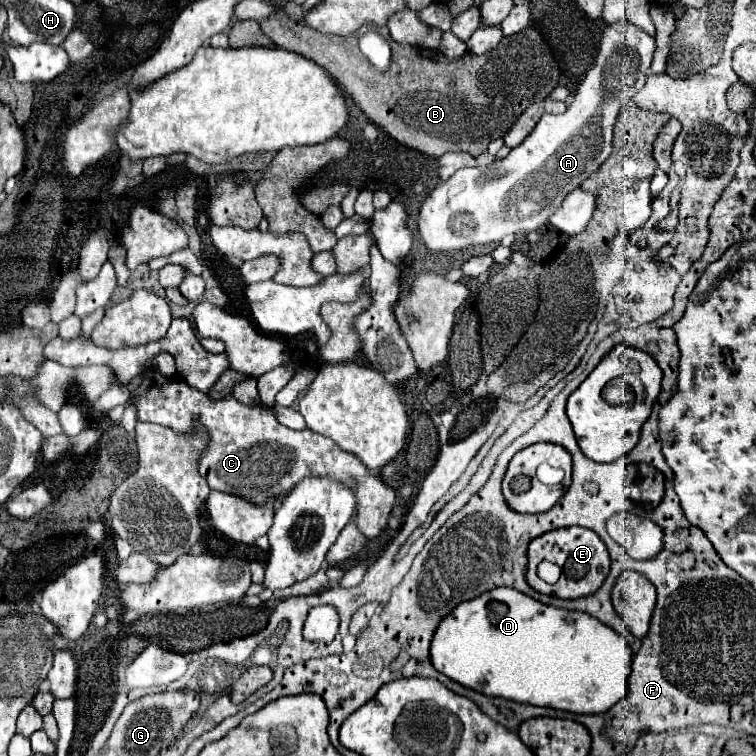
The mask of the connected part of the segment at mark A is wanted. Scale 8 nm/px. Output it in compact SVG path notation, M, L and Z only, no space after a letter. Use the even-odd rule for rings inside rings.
M627 18L607 26L599 42L599 54L593 68L587 70L583 82L577 88L573 104L563 114L543 114L537 122L537 128L533 128L533 132L515 150L511 150L507 158L495 160L489 166L463 168L429 192L417 214L417 228L421 232L423 244L435 252L463 250L477 244L501 242L507 234L517 234L519 230L529 232L543 226L555 208L559 208L559 204L565 200L565 196L581 186L581 182L609 158L613 148L613 124L625 100L631 100L639 86L645 84L653 52L655 38L633 26Z

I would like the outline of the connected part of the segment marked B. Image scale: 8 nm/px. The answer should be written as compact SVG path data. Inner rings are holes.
M275 14L261 22L271 40L289 52L297 52L321 64L361 106L365 116L387 130L397 142L429 156L447 152L467 152L479 156L489 142L503 138L531 102L545 100L559 80L559 62L545 36L529 26L515 36L505 36L489 54L475 56L465 52L461 60L447 60L439 50L421 50L399 44L387 28L377 32L391 46L391 64L387 72L377 72L359 50L359 32L347 38L327 36L297 24L287 14Z

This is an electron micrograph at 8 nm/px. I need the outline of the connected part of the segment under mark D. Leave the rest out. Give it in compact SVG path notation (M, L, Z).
M493 588L491 592L485 592L483 596L461 602L449 616L445 616L439 622L439 628L435 630L435 634L431 638L431 664L435 666L435 670L439 670L447 678L459 682L461 686L471 688L481 694L487 694L487 696L499 696L499 698L507 698L507 700L521 702L521 704L533 704L533 706L549 706L555 710L567 710L567 712L575 712L575 714L607 712L615 702L619 702L629 690L627 682L629 682L629 674L631 674L631 662L633 662L633 652L631 652L629 644L611 626L605 626L599 620L595 620L593 616L583 614L583 612L563 610L563 608L541 604L515 588Z

